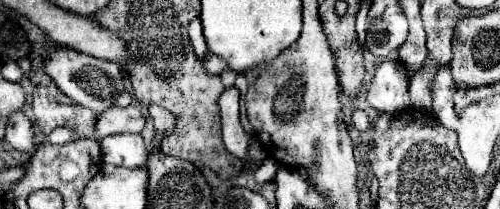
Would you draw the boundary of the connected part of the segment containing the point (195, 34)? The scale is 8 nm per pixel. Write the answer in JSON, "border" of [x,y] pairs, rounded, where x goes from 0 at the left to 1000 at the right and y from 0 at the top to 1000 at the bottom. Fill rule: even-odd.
{"border":[[[390,91],[382,120],[378,120],[378,187],[382,187],[382,225],[386,225],[386,254],[394,273],[406,273],[414,225],[410,225],[410,177],[406,177],[406,139],[402,139],[402,100]]]}

